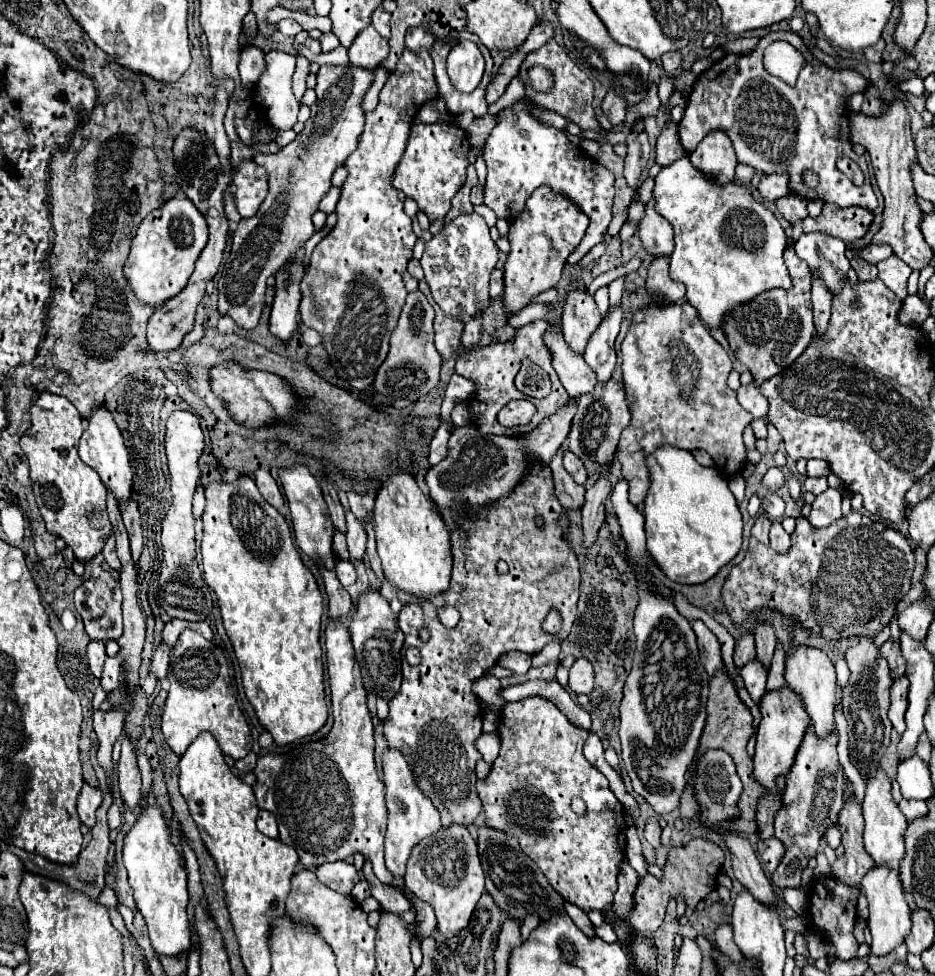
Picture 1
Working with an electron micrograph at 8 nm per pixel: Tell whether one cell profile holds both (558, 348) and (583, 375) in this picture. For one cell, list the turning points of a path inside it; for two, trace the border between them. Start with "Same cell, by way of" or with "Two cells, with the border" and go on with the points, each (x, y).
Same cell, by way of (568, 363)

